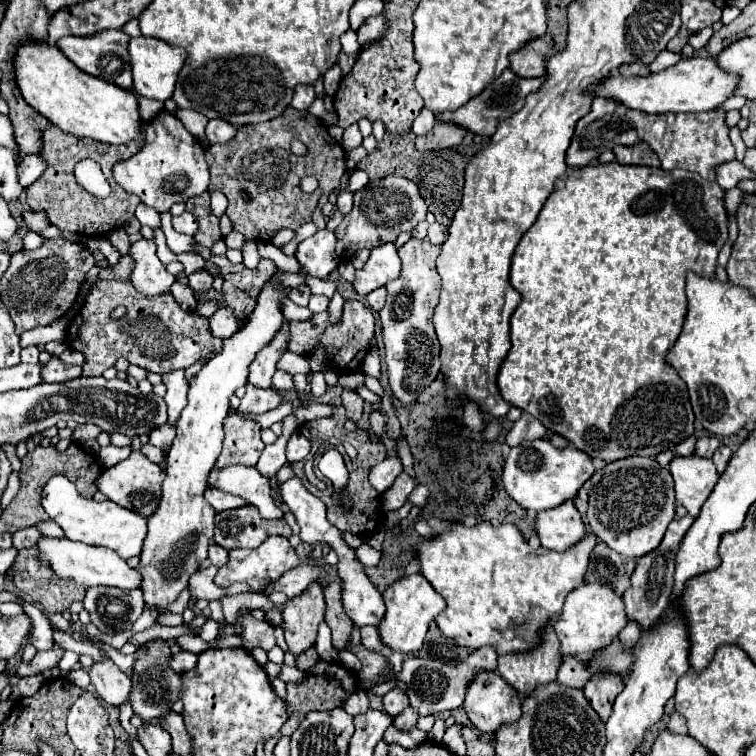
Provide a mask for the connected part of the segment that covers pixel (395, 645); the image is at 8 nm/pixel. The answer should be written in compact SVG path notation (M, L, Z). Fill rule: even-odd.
M414 573L410 577L402 577L402 579L394 581L382 593L382 597L384 597L384 603L386 603L386 615L384 615L382 623L378 625L382 641L388 647L392 647L394 651L402 651L402 653L422 649L428 625L446 607L446 601L434 591L434 587L428 583L428 579L422 577L420 573Z

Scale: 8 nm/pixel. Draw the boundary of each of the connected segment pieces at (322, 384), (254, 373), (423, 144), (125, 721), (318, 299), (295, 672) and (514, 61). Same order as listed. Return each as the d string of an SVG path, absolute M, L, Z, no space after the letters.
M318 371L318 373L312 375L310 387L312 387L312 395L314 395L314 397L322 397L322 395L326 393L328 385L326 385L326 379L324 379L324 373L322 373L322 371Z
M288 323L282 327L282 331L274 337L270 347L266 351L260 351L258 357L250 365L250 377L248 383L260 389L270 389L272 387L272 377L276 371L276 361L280 359L280 353L286 351L286 341L288 341Z
M436 123L434 129L426 137L416 139L418 149L446 149L456 147L462 143L464 135L468 131L464 127L458 127L456 123Z
M124 703L119 707L119 710L120 710L120 723L122 727L130 737L136 737L137 728L135 728L130 722L130 718L133 715L131 705L129 703Z
M312 295L310 297L310 303L308 303L308 309L312 313L320 313L320 311L326 311L330 305L330 299L324 297L324 295Z
M282 665L282 671L280 671L280 679L284 683L300 683L304 679L306 671L300 671L300 669L294 669L294 667L288 667L288 665Z
M550 35L532 39L520 51L510 55L510 69L520 77L544 77L546 57L552 51L554 41Z

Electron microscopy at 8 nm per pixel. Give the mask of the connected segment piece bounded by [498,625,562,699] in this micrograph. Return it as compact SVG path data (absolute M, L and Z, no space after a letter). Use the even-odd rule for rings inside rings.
M552 625L546 627L542 647L538 647L538 651L498 657L498 673L506 679L506 683L510 683L510 687L514 687L522 699L526 699L534 687L556 681L560 665L562 653Z

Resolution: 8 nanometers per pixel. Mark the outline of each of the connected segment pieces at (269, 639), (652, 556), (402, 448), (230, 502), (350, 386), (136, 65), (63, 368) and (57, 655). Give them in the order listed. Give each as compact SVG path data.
M252 617L244 619L244 631L242 631L242 641L248 651L262 647L264 651L270 651L276 645L274 637L274 627L266 621L254 621Z
M686 515L682 519L674 519L668 525L668 531L666 531L662 543L654 551L650 551L642 559L638 559L638 563L636 563L636 569L632 573L632 585L628 587L628 591L624 591L624 601L626 601L628 619L638 621L642 629L650 627L664 613L664 609L670 603L672 587L674 587L674 563L676 563L678 547L680 547L682 537L686 535L686 531L690 529L692 523L694 523L694 517L690 517L690 515Z
M405 438L401 439L397 448L398 457L400 458L403 468L408 469L408 473L414 477L413 456L410 451L410 445Z
M208 487L208 489L204 491L204 499L206 499L216 511L226 511L226 509L232 509L232 507L248 505L244 499L234 497L234 495L228 495L228 493L222 493L222 491L212 489L212 487Z
M350 373L350 375L340 375L340 385L342 385L342 389L346 389L346 391L356 391L358 387L362 387L364 385L364 373Z
M140 35L140 37L130 39L128 53L130 53L130 67L132 67L132 77L134 77L134 91L148 99L158 99L158 101L170 99L178 73L184 65L186 51L182 47L166 45L166 41L160 41L156 37Z
M52 357L42 371L42 379L48 383L52 383L52 381L62 383L62 381L70 381L70 379L80 377L80 373L82 373L81 366L66 365L58 357Z
M60 645L52 647L50 651L38 651L30 665L24 665L24 663L22 663L22 665L18 667L18 675L38 675L38 673L42 673L44 669L56 667L62 657L64 657L64 649L62 649Z

